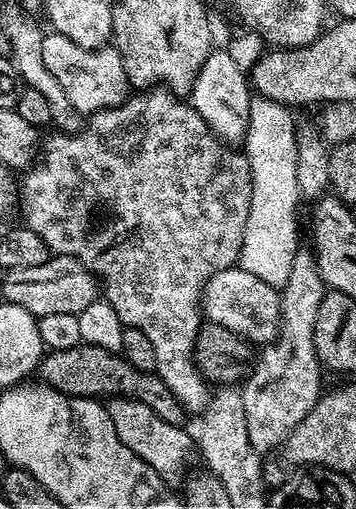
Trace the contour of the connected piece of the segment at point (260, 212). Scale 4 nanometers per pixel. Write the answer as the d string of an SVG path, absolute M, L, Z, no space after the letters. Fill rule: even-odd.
M253 96L249 99L249 123L245 129L243 150L249 160L251 168L251 208L247 216L247 224L243 232L243 248L239 266L247 272L253 272L260 280L280 288L285 285L287 276L291 276L291 264L295 260L299 249L297 243L297 177L295 164L297 163L297 147L299 137L293 128L293 118L290 107L279 104L270 98Z

